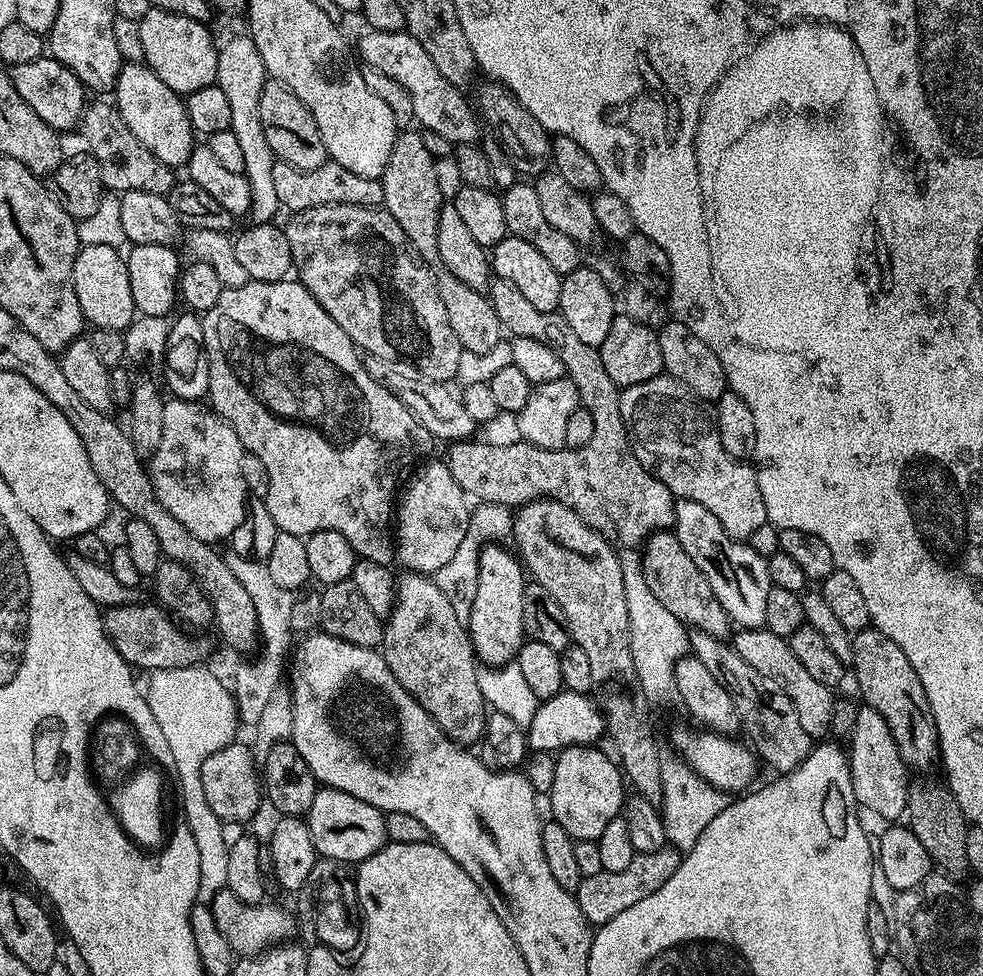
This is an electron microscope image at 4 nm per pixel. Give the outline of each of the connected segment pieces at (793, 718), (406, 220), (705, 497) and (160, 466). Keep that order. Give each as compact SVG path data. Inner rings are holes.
M693 631L690 636L690 652L714 674L726 694L730 694L730 702L734 702L734 710L739 727L744 727L747 743L761 761L764 760L773 768L773 773L783 774L798 767L814 747L813 737L802 730L798 723L798 714L786 698L786 694L774 690L768 681L763 680L754 670L754 666L746 666L742 658L733 650L731 643L717 636Z
M404 130L397 135L394 150L390 150L390 162L386 162L384 175L379 179L384 195L384 211L390 213L398 226L402 226L413 253L432 270L440 268L438 218L446 200L438 190L438 178L434 175L436 162L436 157L426 150L420 132Z
M661 374L650 378L650 382L638 382L638 386L630 386L621 391L623 435L628 437L628 444L640 465L658 477L672 491L673 496L690 502L702 502L702 506L706 506L706 510L710 510L710 514L722 522L726 534L746 542L750 534L758 530L758 526L768 523L766 502L762 502L762 490L758 490L756 469L751 463L735 460L726 454L716 429L716 421L709 409L707 412L704 408L707 407L696 399L685 384L673 376Z
M191 400L169 401L161 410L161 441L146 464L152 495L194 538L211 545L216 540L227 541L242 522L246 507L246 489L240 477L240 439L207 407Z

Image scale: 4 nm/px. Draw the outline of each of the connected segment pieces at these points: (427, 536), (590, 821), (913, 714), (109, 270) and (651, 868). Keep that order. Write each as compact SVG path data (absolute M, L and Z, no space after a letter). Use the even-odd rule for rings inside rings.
M425 459L411 473L413 476L405 488L403 485L394 504L395 555L407 571L421 574L434 574L454 558L458 546L462 546L462 538L468 533L470 519L469 497L464 495L458 482L454 482L447 463L443 459L432 459Z
M576 744L572 748L560 749L555 757L556 765L552 771L552 785L546 793L548 804L552 807L551 819L566 832L571 840L600 839L602 830L610 826L612 820L621 815L626 802L626 781L613 757L607 751L599 752L599 747Z
M869 626L852 636L850 668L856 671L856 684L864 699L861 701L882 714L904 765L920 772L926 771L932 763L935 765L940 759L938 730L922 682L918 682L918 674L914 674L914 666L910 666L910 658L906 658L886 634Z
M83 245L77 251L72 263L72 293L76 295L78 306L85 321L92 328L105 328L123 333L132 325L137 315L134 300L130 294L128 265L125 257L110 246Z
M665 846L656 852L637 854L630 862L630 866L626 866L626 870L617 872L601 870L593 876L583 877L575 885L577 888L574 889L580 913L592 926L610 922L610 918L618 918L618 914L622 914L622 910L630 910L630 906L635 906L637 902L642 902L642 898L654 894L654 890L658 890L658 886L662 886L662 882L666 882L666 878L670 878L670 874L674 874L674 870L678 870L681 859L681 853L677 852L675 848Z

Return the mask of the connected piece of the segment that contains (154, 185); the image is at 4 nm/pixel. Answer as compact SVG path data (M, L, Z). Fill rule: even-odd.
M89 103L78 125L78 132L84 135L89 150L96 155L93 157L95 163L100 166L101 185L109 193L119 194L130 190L146 190L150 194L163 196L171 190L174 183L173 169L159 164L154 154L150 154L150 150L146 150L136 141L134 134L130 134L126 122L122 122L122 118L116 113L111 103Z

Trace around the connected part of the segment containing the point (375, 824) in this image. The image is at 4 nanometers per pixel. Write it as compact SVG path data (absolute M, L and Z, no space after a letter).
M321 787L310 810L306 813L306 823L317 857L341 860L344 864L359 865L361 860L370 858L386 843L386 816L380 809L362 802L345 792Z

